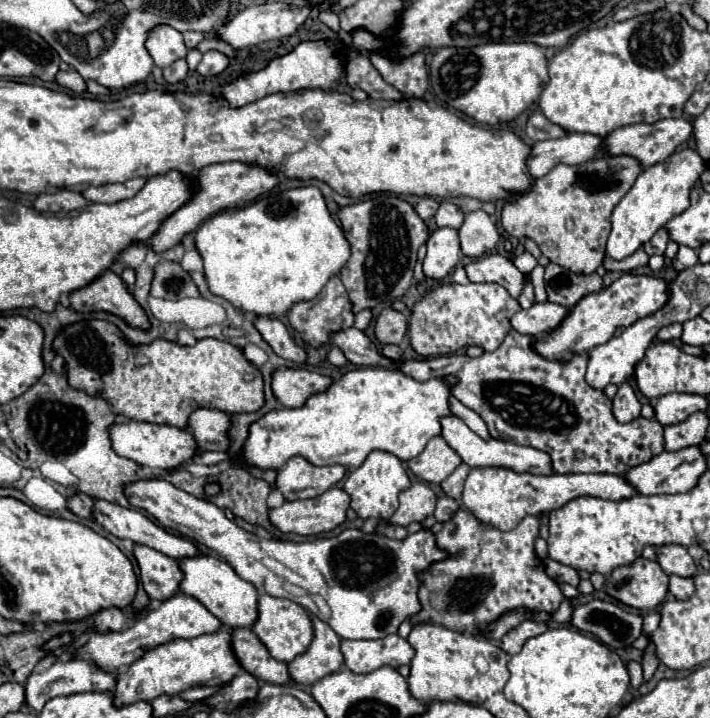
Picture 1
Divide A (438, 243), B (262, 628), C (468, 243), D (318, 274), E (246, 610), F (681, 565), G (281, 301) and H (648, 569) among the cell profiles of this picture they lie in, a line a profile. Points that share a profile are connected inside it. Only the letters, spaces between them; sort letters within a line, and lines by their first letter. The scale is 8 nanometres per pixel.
A
B
C
D G
E
F
H

